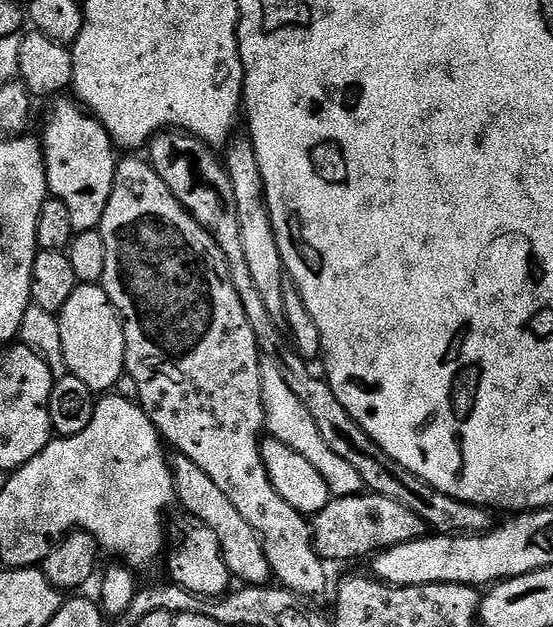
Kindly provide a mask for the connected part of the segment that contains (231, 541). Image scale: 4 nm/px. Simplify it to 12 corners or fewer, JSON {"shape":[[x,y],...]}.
{"shape":[[172,457],[178,503],[217,536],[234,579],[272,579],[249,522],[195,462]]}

